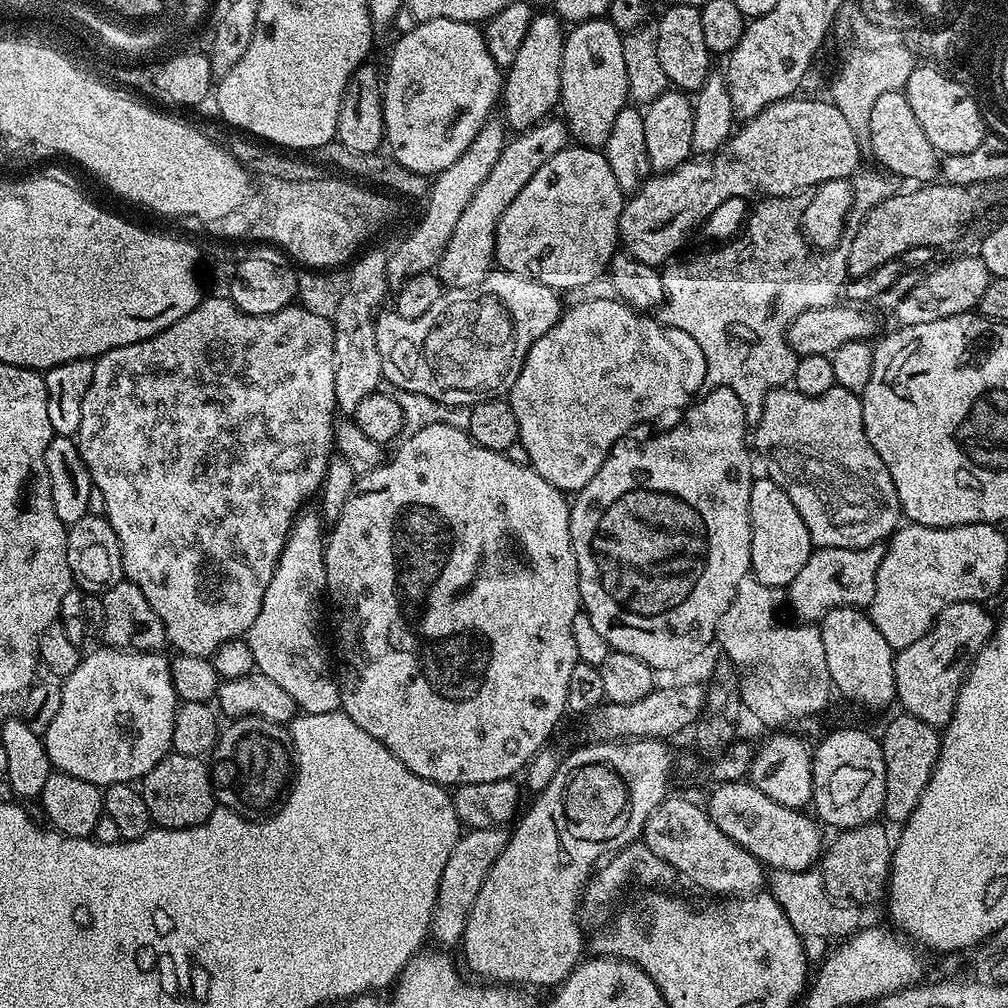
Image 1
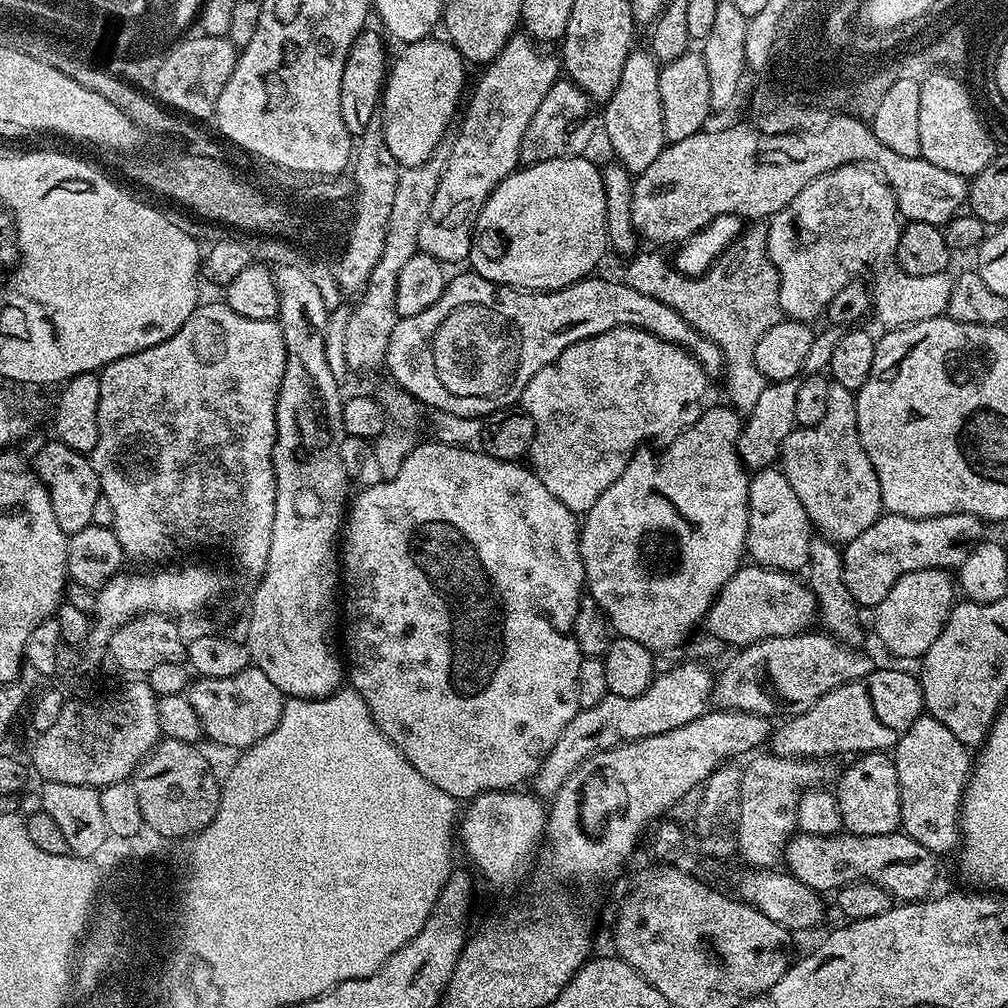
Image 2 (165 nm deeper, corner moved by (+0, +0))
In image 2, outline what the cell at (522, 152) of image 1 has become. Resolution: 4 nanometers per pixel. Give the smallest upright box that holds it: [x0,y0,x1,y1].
[520,78,598,166]

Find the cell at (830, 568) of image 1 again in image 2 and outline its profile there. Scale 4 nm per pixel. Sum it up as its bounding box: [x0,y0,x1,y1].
[843,514,985,610]

